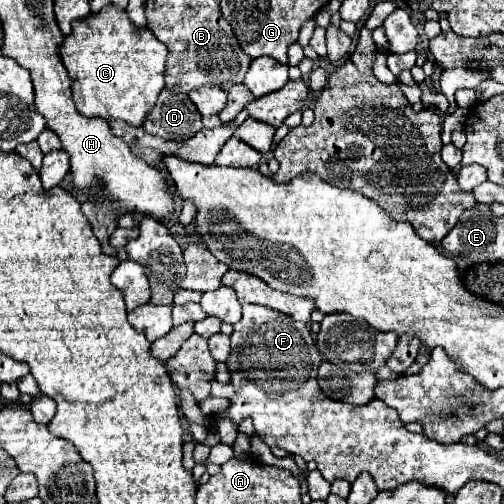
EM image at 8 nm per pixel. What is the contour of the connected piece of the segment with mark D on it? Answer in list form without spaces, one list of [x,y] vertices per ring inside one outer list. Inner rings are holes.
[[[163,88],[157,104],[147,114],[143,128],[153,136],[181,142],[195,136],[203,124],[199,110],[187,94],[171,94],[171,90]]]

